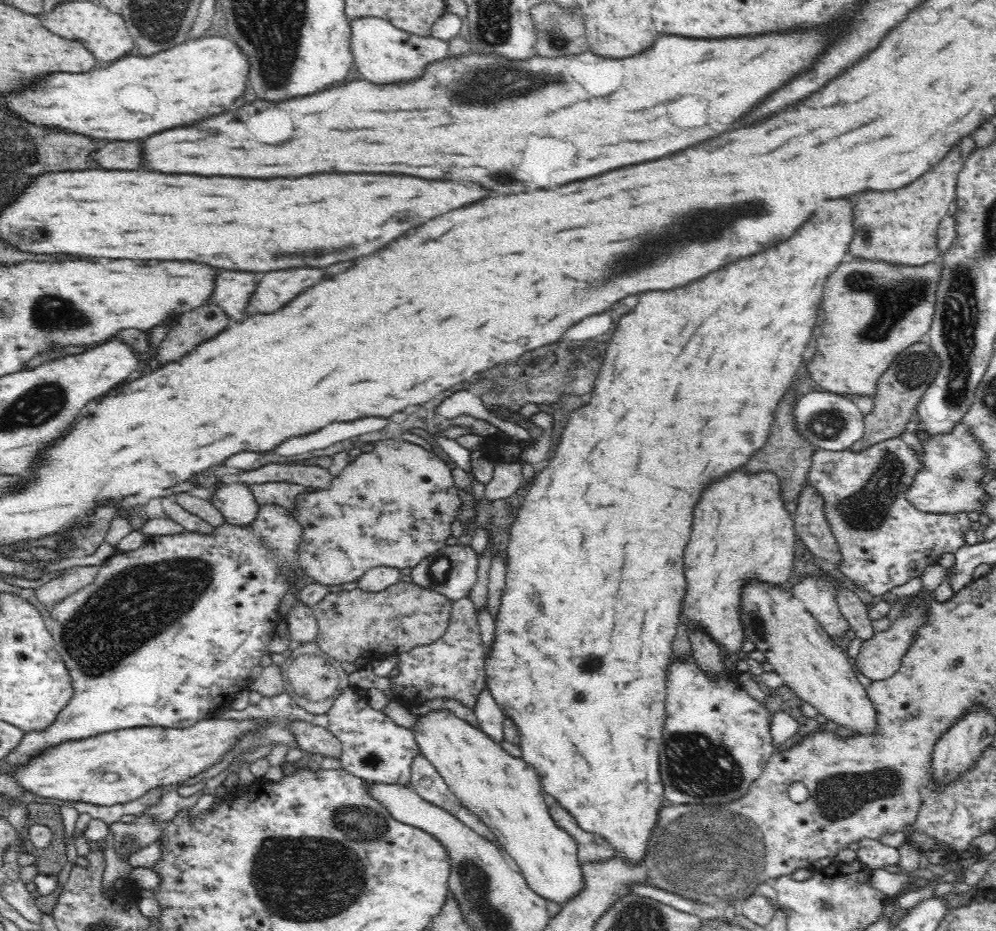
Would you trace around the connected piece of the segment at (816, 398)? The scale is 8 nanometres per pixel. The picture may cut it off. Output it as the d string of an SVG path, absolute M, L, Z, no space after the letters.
M812 392L800 395L796 402L794 415L798 421L800 432L814 443L817 449L832 452L852 452L855 444L860 443L866 435L865 414L846 396L838 396L831 392Z

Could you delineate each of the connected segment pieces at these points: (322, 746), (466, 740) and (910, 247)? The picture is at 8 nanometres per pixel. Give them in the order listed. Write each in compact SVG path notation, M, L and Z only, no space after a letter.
M291 720L287 729L296 737L300 749L312 754L338 758L342 752L340 739L324 727L305 720Z
M423 711L411 730L421 755L438 769L459 802L492 829L531 890L560 904L582 892L580 852L552 817L536 768L510 755L479 726L473 727L452 711Z
M954 149L944 156L924 176L914 180L912 184L904 188L895 189L894 192L866 192L866 194L856 194L854 200L858 204L858 228L862 228L860 236L852 244L852 256L856 258L868 258L870 260L884 260L884 262L896 262L904 266L924 266L938 262L940 251L937 246L937 234L941 223L946 216L954 216L958 210L956 200L958 200L958 172L966 164L966 158L962 151Z

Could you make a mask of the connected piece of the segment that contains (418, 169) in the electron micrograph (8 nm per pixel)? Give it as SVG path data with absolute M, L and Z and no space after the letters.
M659 34L659 36L658 36L658 37L656 37L656 38L655 38L655 42L654 42L654 45L652 45L652 46L648 46L648 48L647 48L647 49L646 49L646 50L644 50L644 51L643 51L643 52L642 52L642 53L638 53L638 54L636 54L636 55L635 55L635 56L632 56L632 57L628 57L628 60L620 60L620 62L618 62L618 60L604 60L604 58L600 58L600 56L594 56L594 54L584 54L584 56L582 56L582 58L576 58L576 60L574 60L574 58L572 58L572 60L560 60L560 62L554 62L554 60L544 60L544 58L538 58L538 60L536 60L536 62L532 62L532 64L512 64L512 66L510 66L510 64L506 64L506 62L502 62L502 59L501 59L501 58L494 58L494 57L493 57L493 56L475 56L475 54L473 54L473 51L472 51L472 55L473 55L473 57L466 57L466 58L463 58L463 59L458 59L458 60L456 60L456 59L453 59L453 58L450 58L450 57L449 57L449 58L446 58L446 60L440 60L440 62L434 62L434 64L430 64L430 68L428 68L428 72L426 72L426 74L424 74L424 76L423 76L423 78L422 78L422 79L421 79L421 80L420 80L420 81L416 81L416 84L412 84L412 83L409 83L409 84L408 84L408 85L387 85L387 86L378 86L378 85L376 85L376 84L368 84L368 82L354 82L354 84L348 84L348 86L344 86L344 88L330 88L330 90L324 90L324 92L322 92L322 91L320 91L320 94L316 94L316 93L314 93L314 94L312 94L312 96L302 96L302 97L294 97L294 98L290 98L290 99L288 99L288 100L286 100L286 102L278 102L278 101L274 101L274 102L272 102L272 101L265 101L265 100L264 100L264 99L260 99L260 98L259 98L259 99L258 99L258 100L257 100L257 101L256 101L256 102L255 102L255 103L248 103L248 104L247 104L247 105L246 105L246 106L245 106L245 107L242 107L242 110L238 110L238 112L233 112L233 111L228 111L228 112L224 112L224 113L219 113L219 114L218 114L218 116L210 116L210 117L207 117L207 118L206 118L206 120L202 120L202 121L197 121L197 122L196 122L196 124L194 124L194 125L187 125L187 126L186 126L186 127L182 127L182 128L172 128L172 129L167 129L167 130L166 130L166 132L158 132L158 133L155 133L155 134L154 134L154 136L150 136L150 138L146 138L146 140L144 140L144 141L143 141L143 142L142 142L142 143L141 143L141 151L142 151L142 154L141 154L141 163L142 163L142 164L143 164L143 168L150 168L150 172L182 172L182 174L184 174L184 176L204 176L204 178L210 178L210 176L226 176L226 178L250 178L250 180L252 180L252 178L256 178L256 180L270 180L270 176L306 176L306 172L370 172L370 174L382 174L382 172L398 172L398 176L422 176L422 180L442 180L442 176L450 176L450 180L474 180L474 184L482 184L482 188L484 188L484 190L490 190L490 192L494 192L494 194L510 194L510 192L526 192L526 190L528 190L528 192L530 192L530 188L542 188L542 190L548 190L548 188L554 188L554 186L562 186L562 184L570 184L570 182L578 182L578 180L588 180L588 178L590 178L590 176L602 176L602 172L614 172L614 168L630 168L630 164L644 164L644 162L646 162L646 160L662 160L662 156L672 156L672 154L674 154L674 152L682 152L682 148L694 148L694 144L704 144L704 142L706 142L706 140L712 140L712 138L714 138L714 136L722 136L722 132L728 132L728 130L730 130L730 128L732 128L732 126L734 126L734 122L736 122L736 120L740 120L740 118L742 118L742 116L744 116L744 114L748 114L748 112L750 112L750 110L752 110L752 108L754 108L754 106L758 106L758 104L760 104L760 102L762 102L762 100L764 100L764 98L768 98L768 96L770 96L770 94L774 94L774 92L776 92L776 90L778 90L778 88L782 88L782 86L784 86L784 84L786 84L786 82L788 82L788 80L790 80L790 78L792 78L792 76L796 76L796 74L798 74L798 72L802 72L802 70L804 70L804 68L806 68L806 66L808 66L808 64L812 64L812 62L814 62L814 58L818 58L818 56L820 56L820 54L822 54L822 50L824 50L824 38L822 38L822 36L818 36L818 34L802 34L802 36L782 36L782 38L780 38L780 34L764 34L764 36L758 36L758 38L726 38L726 40L721 40L721 38L720 38L720 40L698 40L698 39L697 39L697 38L680 38L680 37L679 37L679 36L663 36L663 34Z

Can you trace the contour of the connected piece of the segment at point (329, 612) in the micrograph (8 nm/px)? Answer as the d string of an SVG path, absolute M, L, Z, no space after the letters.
M406 580L396 586L390 586L388 590L382 591L342 591L328 594L320 604L313 608L316 623L320 627L319 648L328 656L331 656L344 664L346 672L355 673L371 665L371 662L385 656L397 655L402 652L410 652L418 646L428 646L446 636L450 630L447 623L452 620L453 600L445 597L434 589L429 589Z

